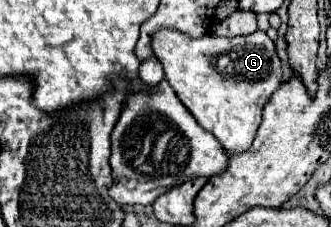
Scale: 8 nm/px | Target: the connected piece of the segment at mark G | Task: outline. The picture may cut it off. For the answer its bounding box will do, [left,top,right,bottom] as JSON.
[151,29,281,155]

